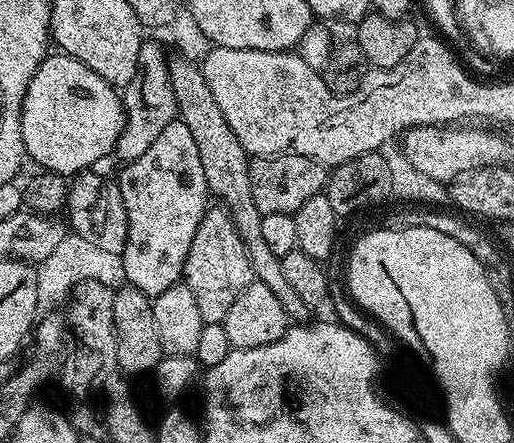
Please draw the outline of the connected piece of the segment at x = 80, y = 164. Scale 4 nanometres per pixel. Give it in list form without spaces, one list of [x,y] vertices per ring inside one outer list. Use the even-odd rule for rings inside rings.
[[[61,53],[47,54],[46,59],[36,69],[36,73],[32,77],[32,81],[28,81],[28,89],[24,93],[24,105],[22,106],[22,136],[24,137],[24,149],[29,158],[34,158],[39,163],[42,171],[53,171],[56,175],[64,175],[73,177],[87,169],[93,168],[94,163],[101,161],[105,155],[108,157],[114,155],[114,147],[118,144],[120,133],[126,124],[126,111],[122,107],[122,96],[108,81],[104,81],[104,77],[100,77],[100,73],[92,73],[92,69],[88,69],[88,65],[84,65],[80,61],[76,61],[70,55]]]

